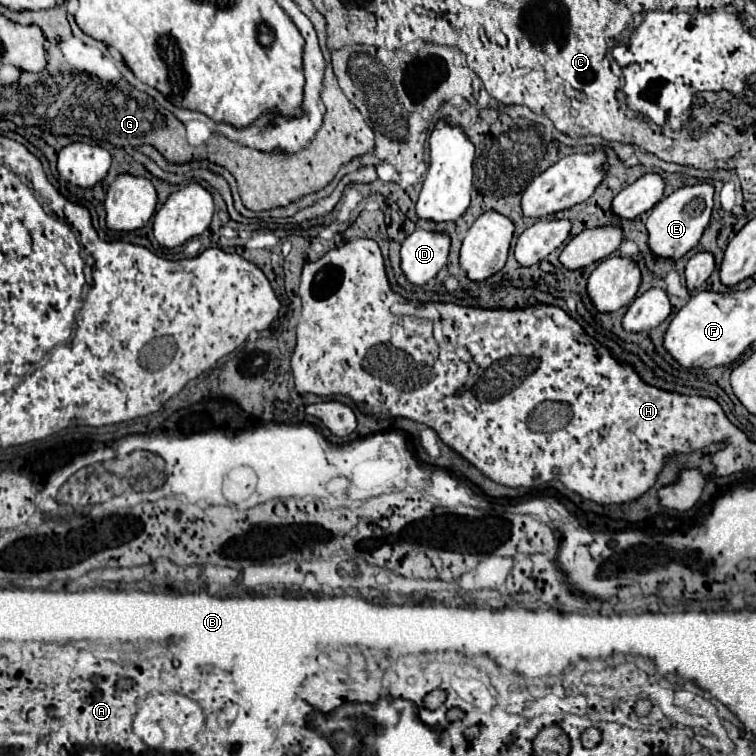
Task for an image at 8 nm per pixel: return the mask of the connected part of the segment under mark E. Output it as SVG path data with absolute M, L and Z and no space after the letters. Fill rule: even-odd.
M696 184L696 186L684 186L672 192L670 196L662 198L650 212L646 220L648 230L648 250L652 256L662 260L680 260L688 250L692 250L698 240L702 238L704 228L710 222L712 214L712 196L714 188L710 184Z

